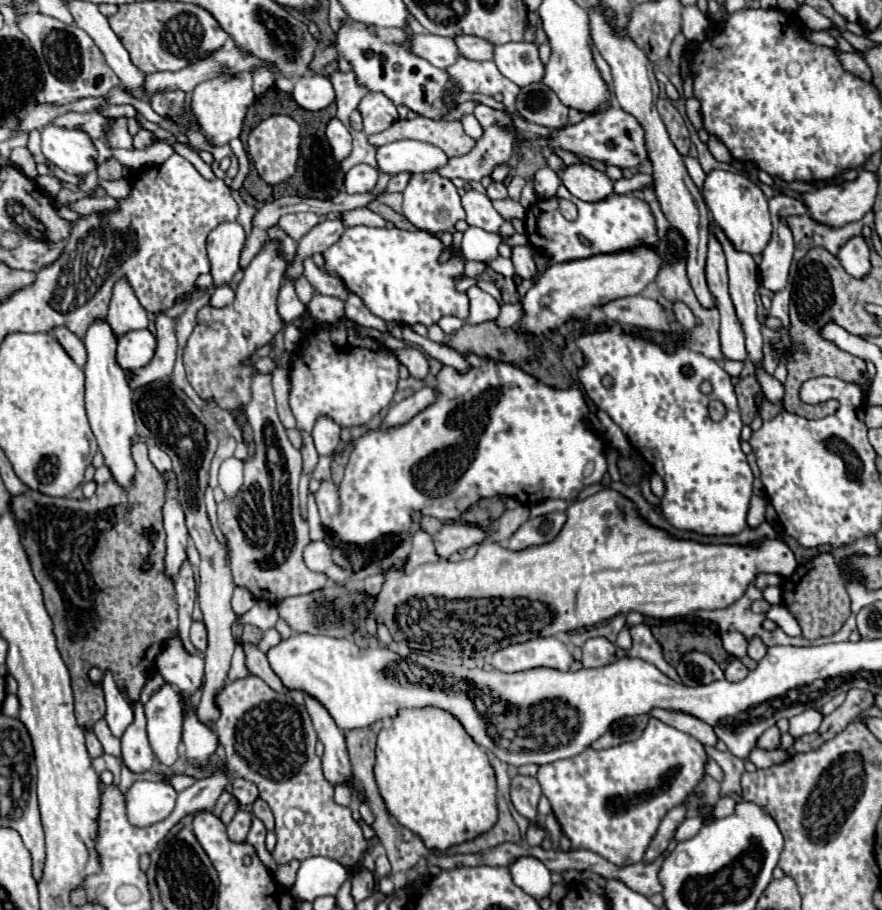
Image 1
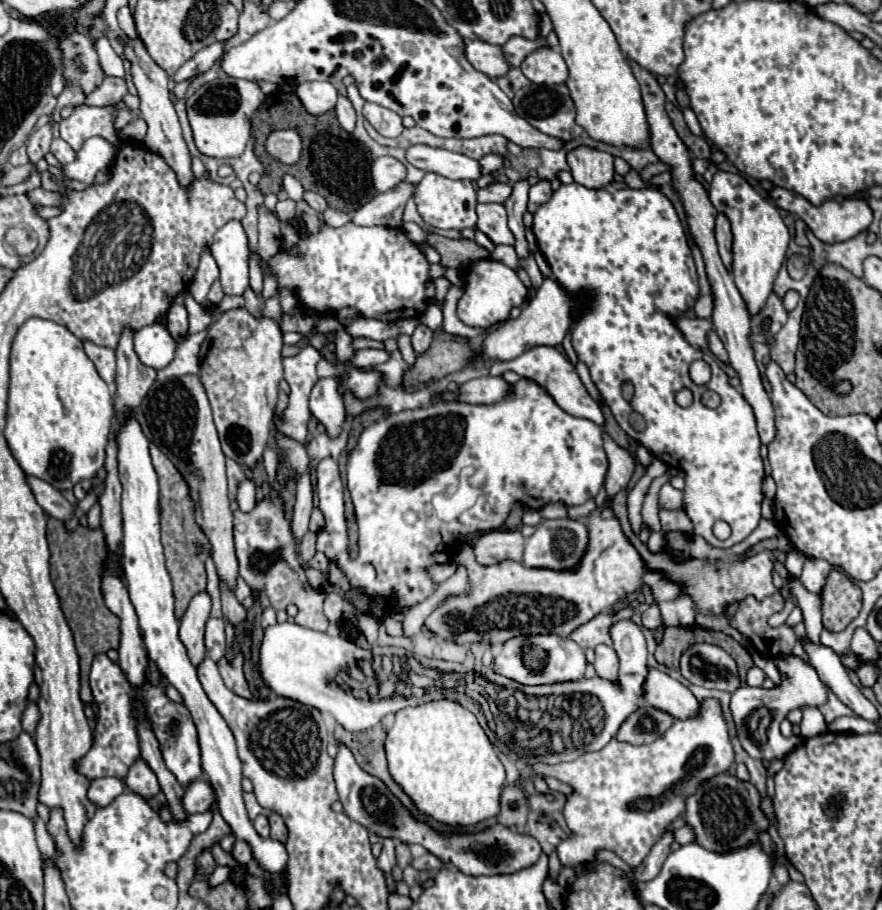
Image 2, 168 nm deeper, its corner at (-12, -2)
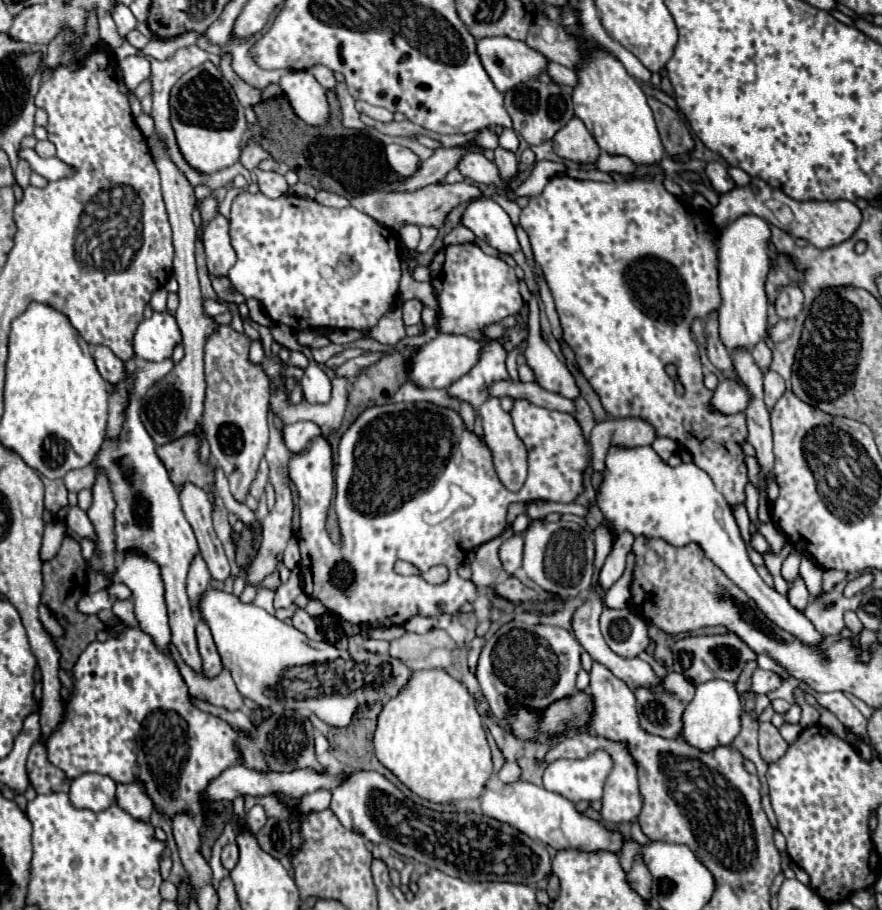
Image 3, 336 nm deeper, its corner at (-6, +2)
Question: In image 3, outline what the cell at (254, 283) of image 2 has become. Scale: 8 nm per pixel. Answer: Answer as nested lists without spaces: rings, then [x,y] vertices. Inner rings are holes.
[[[210,274],[210,279],[212,282],[212,286],[220,299],[230,302],[230,300],[234,300],[234,302],[238,302],[238,304],[246,304],[246,298],[242,296],[242,294],[233,292],[231,289],[231,283],[227,277],[216,278]]]

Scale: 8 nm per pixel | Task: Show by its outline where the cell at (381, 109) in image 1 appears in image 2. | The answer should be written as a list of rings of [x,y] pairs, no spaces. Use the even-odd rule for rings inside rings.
[[[366,102],[364,108],[362,108],[362,114],[364,118],[382,134],[382,136],[388,136],[388,138],[394,138],[398,136],[404,126],[402,126],[402,118],[398,114],[394,114],[392,110],[386,110],[378,104],[370,104]]]

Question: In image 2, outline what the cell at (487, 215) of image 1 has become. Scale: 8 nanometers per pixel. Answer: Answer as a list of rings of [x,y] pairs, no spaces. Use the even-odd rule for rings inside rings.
[[[478,204],[476,206],[478,224],[476,228],[484,232],[494,244],[508,244],[514,246],[514,234],[508,228],[506,210],[502,204]]]

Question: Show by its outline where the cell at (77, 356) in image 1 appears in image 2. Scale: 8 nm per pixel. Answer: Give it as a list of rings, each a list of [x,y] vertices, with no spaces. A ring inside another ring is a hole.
[[[84,342],[84,350],[88,354],[88,358],[94,362],[100,378],[110,386],[110,390],[114,388],[114,376],[116,376],[116,352],[112,348],[104,348],[104,346],[94,346],[92,342]]]

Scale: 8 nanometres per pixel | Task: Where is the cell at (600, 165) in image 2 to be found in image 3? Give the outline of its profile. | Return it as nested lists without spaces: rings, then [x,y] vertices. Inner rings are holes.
[[[572,118],[560,130],[554,136],[552,144],[554,144],[554,152],[560,158],[572,160],[576,164],[596,164],[600,156],[600,146],[578,118]]]

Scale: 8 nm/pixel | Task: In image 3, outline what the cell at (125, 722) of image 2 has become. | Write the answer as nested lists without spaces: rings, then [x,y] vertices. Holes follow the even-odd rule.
[[[130,628],[106,642],[92,642],[74,664],[72,676],[76,690],[66,702],[66,720],[46,742],[48,760],[70,780],[86,772],[106,774],[114,782],[124,784],[140,780],[154,808],[166,816],[174,816],[176,812],[200,812],[204,808],[202,790],[206,784],[234,760],[240,762],[240,754],[234,748],[236,732],[232,726],[190,704],[188,688],[174,660],[162,654],[140,628]]]

